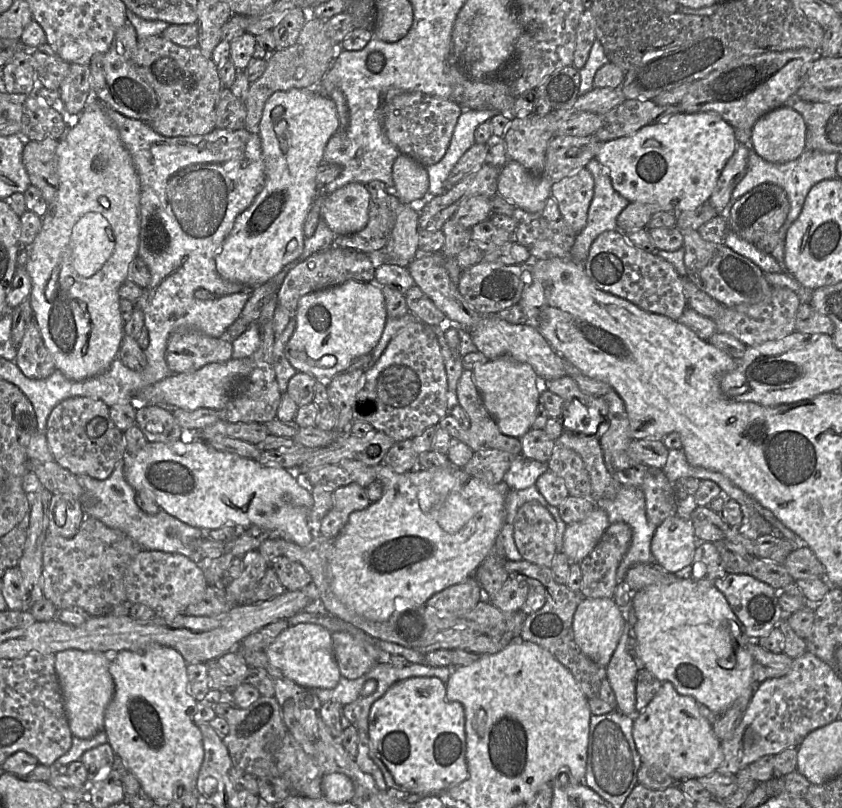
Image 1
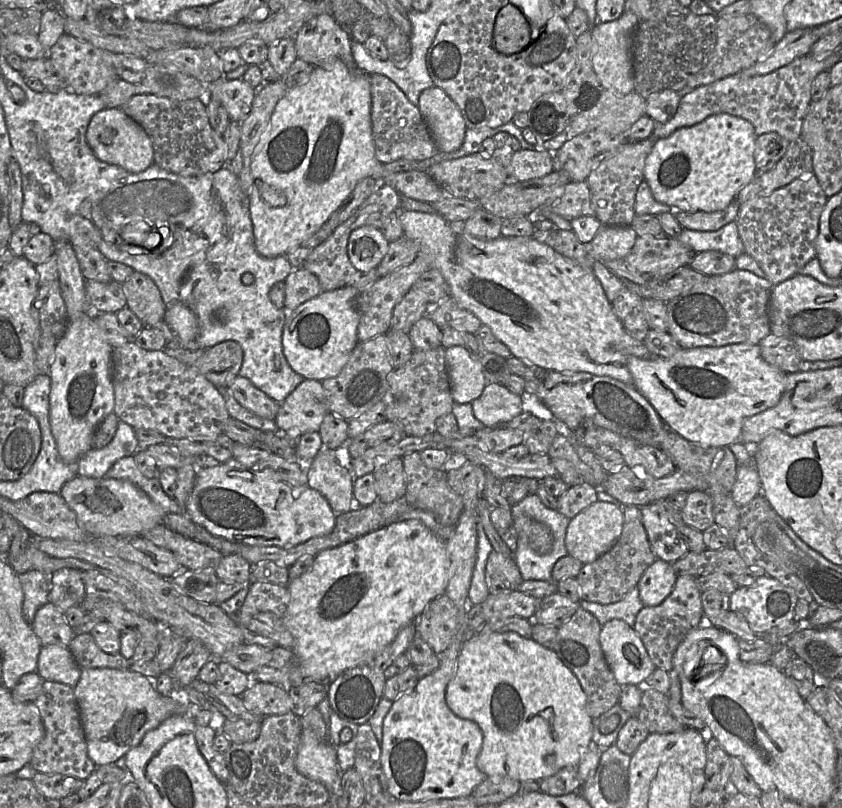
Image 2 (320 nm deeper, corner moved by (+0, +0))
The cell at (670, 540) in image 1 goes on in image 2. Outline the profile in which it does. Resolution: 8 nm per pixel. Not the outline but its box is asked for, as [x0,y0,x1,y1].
[637,558,677,606]

